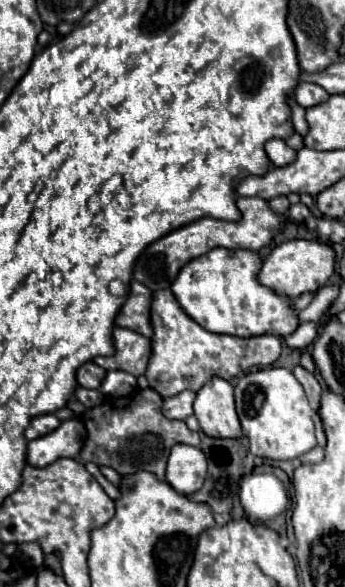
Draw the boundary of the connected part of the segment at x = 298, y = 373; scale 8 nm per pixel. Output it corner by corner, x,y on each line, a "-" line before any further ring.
296,366
296,368
294,368
294,376
296,376
298,382
302,384
302,388
306,390
306,396
308,396
308,400
310,400
310,406
312,406
314,410
318,410
322,386
320,386
320,382
316,380
316,376
314,376
312,372
304,370
302,366

